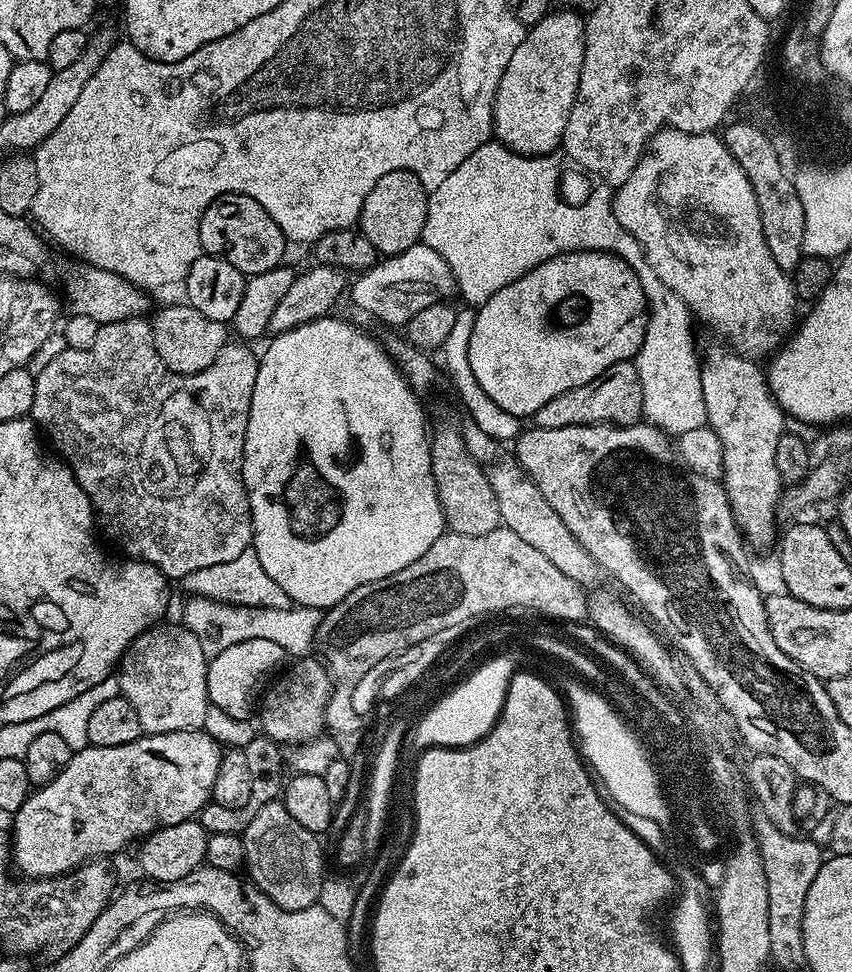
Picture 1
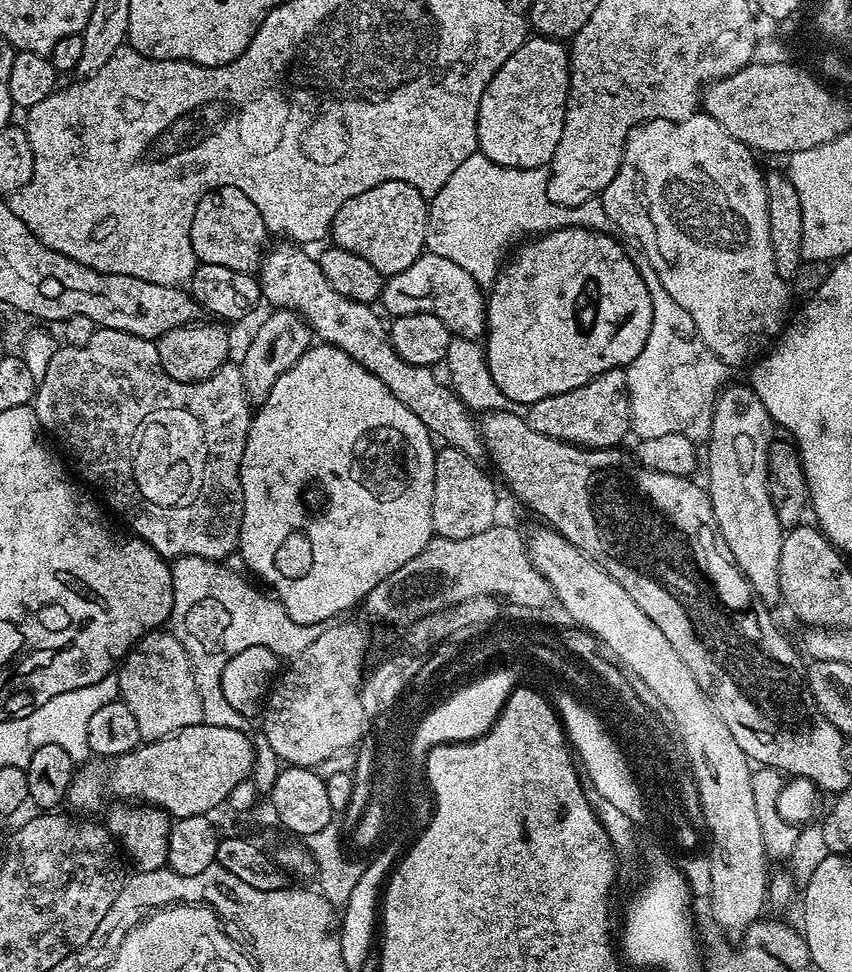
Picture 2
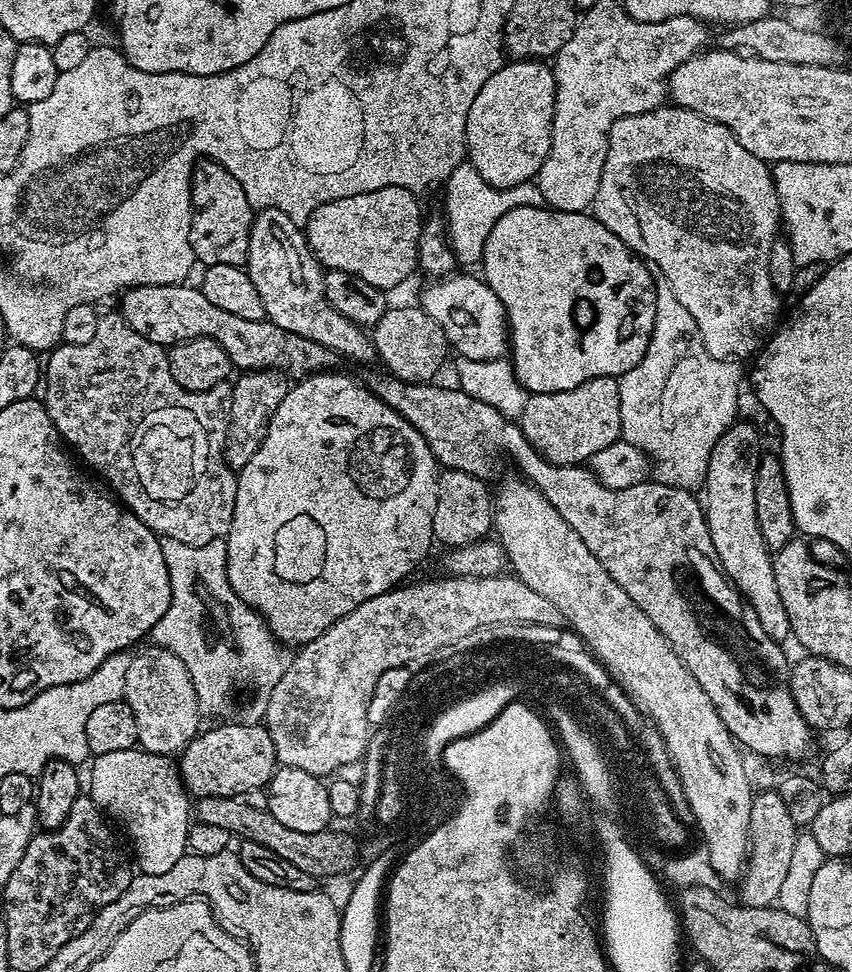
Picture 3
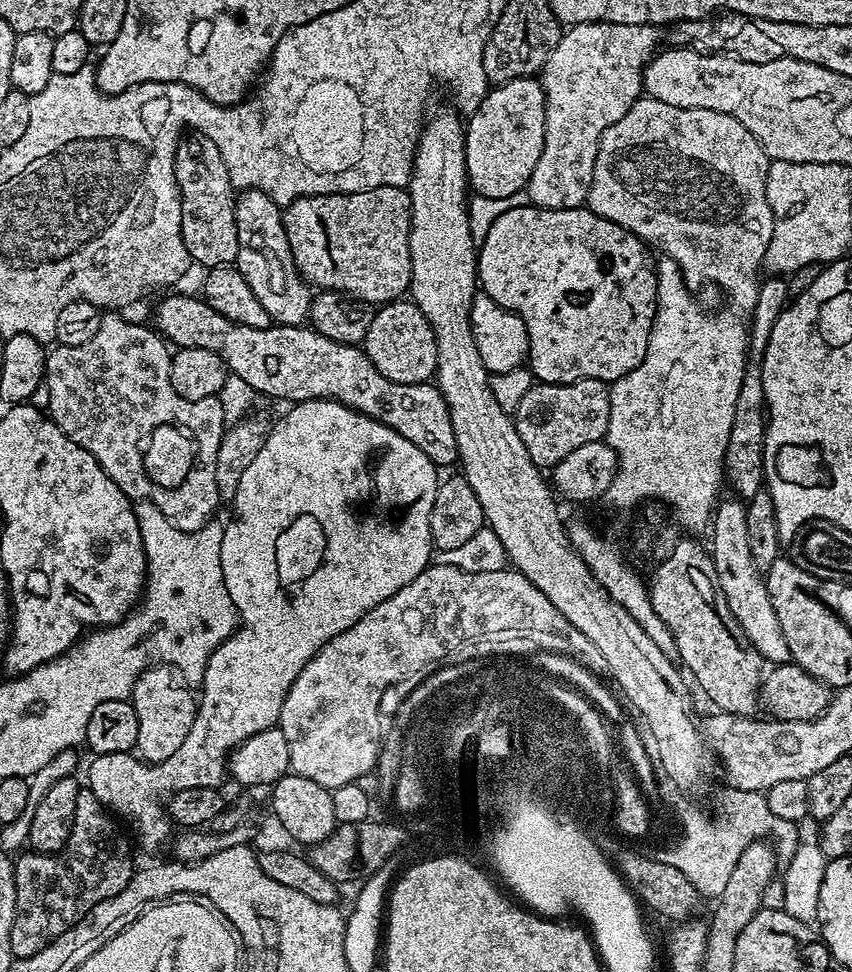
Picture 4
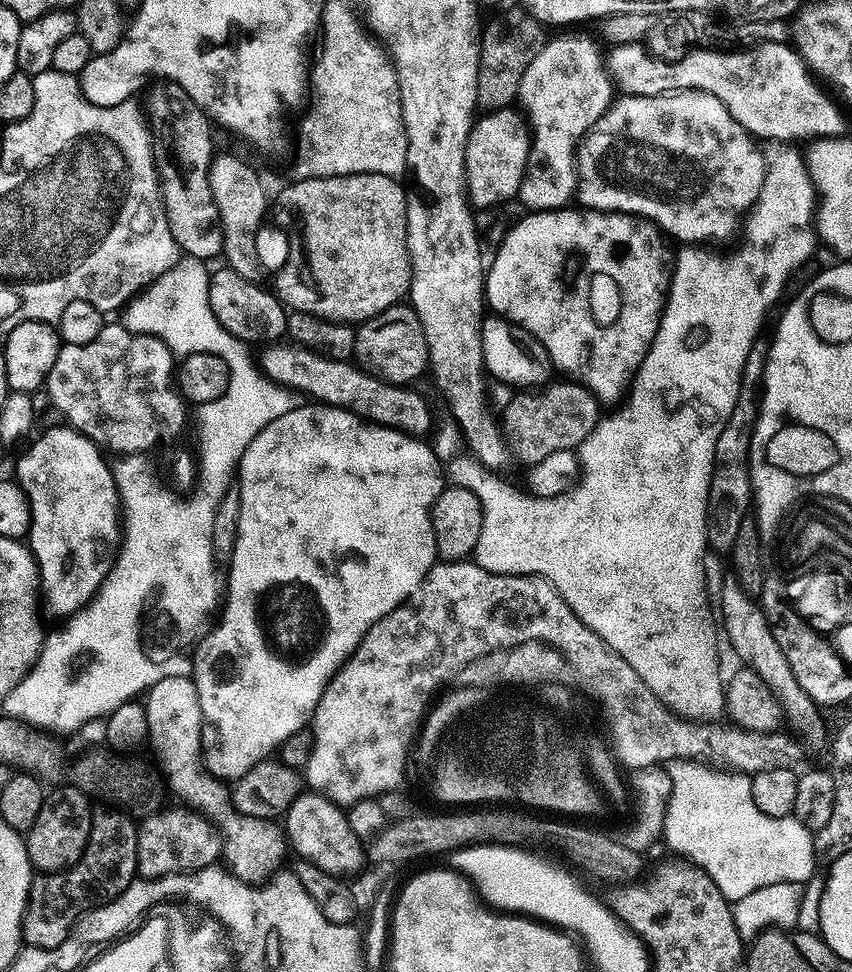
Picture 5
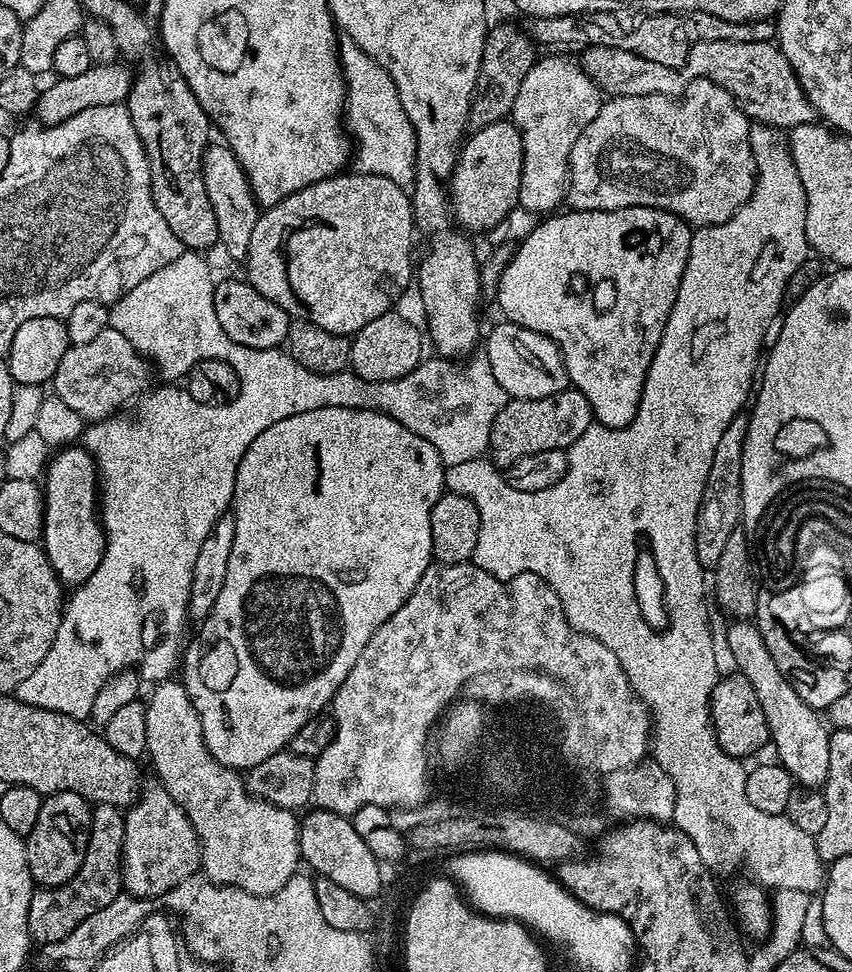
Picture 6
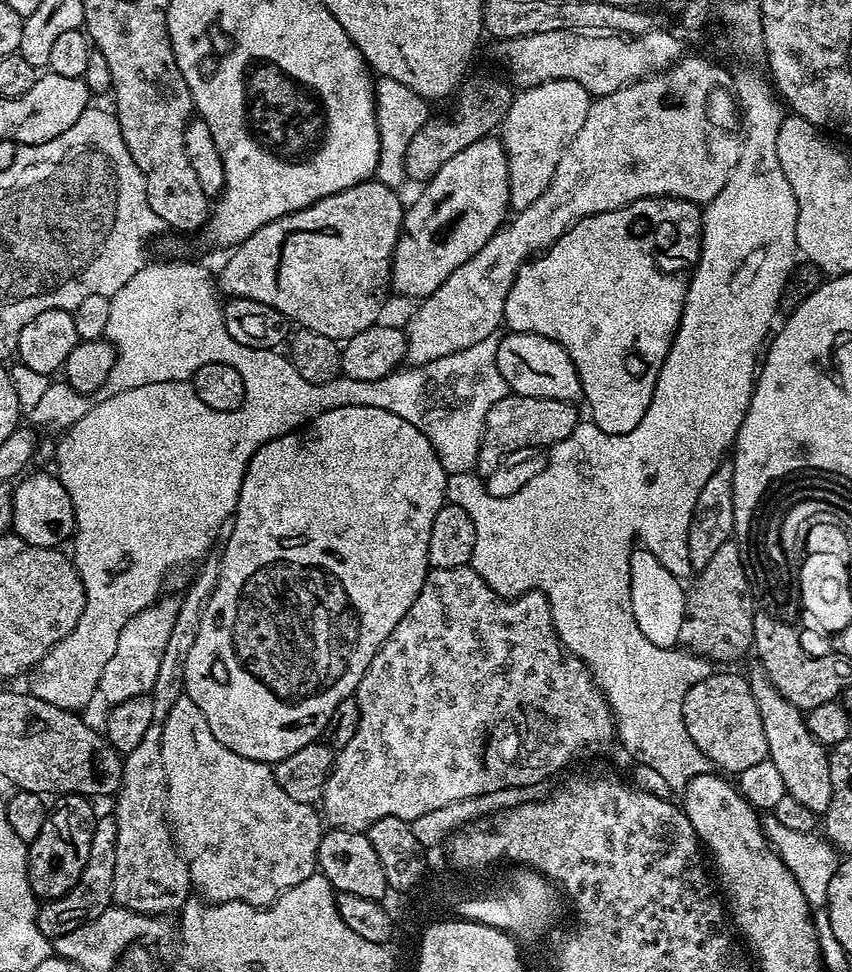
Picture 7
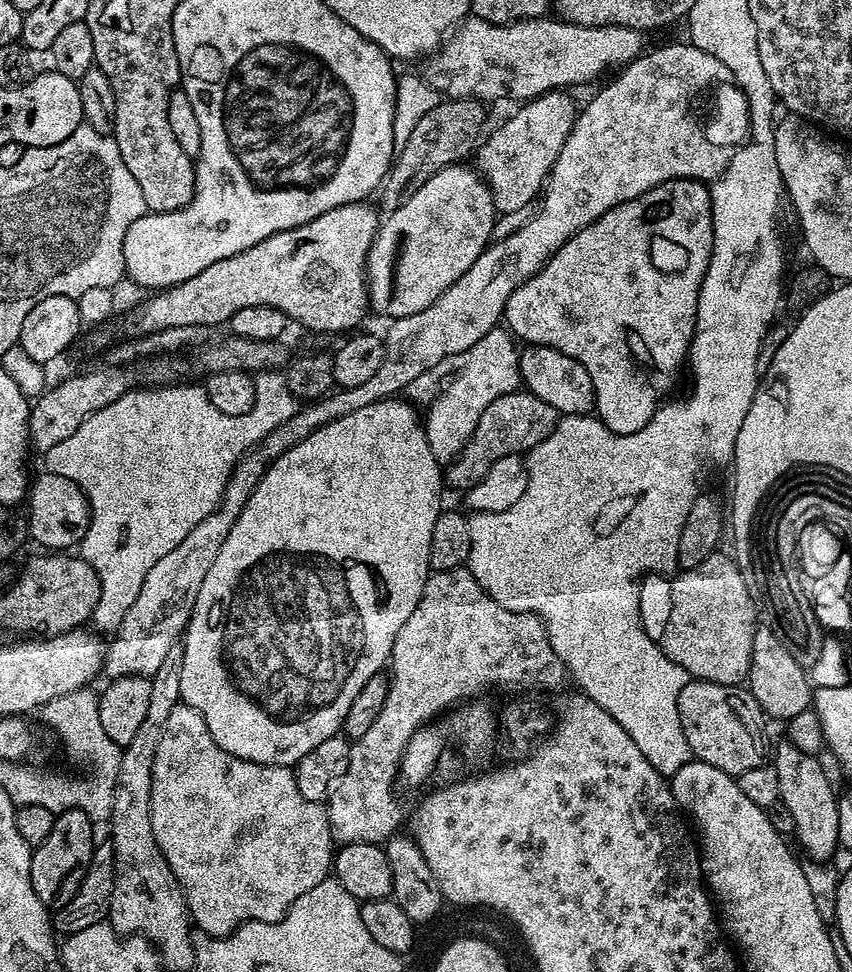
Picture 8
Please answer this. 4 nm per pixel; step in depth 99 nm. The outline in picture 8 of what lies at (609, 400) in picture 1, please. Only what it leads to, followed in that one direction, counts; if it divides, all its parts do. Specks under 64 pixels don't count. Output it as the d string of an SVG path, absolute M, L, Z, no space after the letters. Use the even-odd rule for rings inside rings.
M517 390L510 394L502 394L486 406L474 434L466 442L466 446L457 454L455 460L446 468L446 484L452 488L467 490L474 487L498 462L498 458L527 454L531 448L538 446L554 430L558 414L554 406L542 402L534 393Z

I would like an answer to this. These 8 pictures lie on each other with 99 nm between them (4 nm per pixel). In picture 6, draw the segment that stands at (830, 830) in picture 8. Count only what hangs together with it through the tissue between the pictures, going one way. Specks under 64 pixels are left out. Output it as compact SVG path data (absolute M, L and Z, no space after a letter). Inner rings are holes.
M744 618L732 622L728 628L728 652L736 663L735 671L744 676L746 682L754 686L754 694L758 694L762 714L766 714L771 747L776 747L780 755L777 756L779 763L799 787L823 789L830 774L830 728L821 713L798 698L794 686L790 686L782 670L778 670L770 650L766 650L766 642L762 642L762 634L755 623Z

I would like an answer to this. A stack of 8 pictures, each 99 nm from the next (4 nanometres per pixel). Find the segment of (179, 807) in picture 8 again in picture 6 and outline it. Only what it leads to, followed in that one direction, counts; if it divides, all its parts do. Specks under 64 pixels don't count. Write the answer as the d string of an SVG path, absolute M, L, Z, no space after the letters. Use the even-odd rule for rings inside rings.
M169 678L157 683L153 688L156 689L153 690L152 697L147 697L146 700L146 742L148 743L146 756L147 759L152 759L152 764L156 767L157 774L160 775L159 783L172 795L174 802L180 804L180 809L187 814L188 821L194 826L196 836L200 840L200 867L203 875L213 880L216 884L225 884L231 888L241 888L255 896L269 896L275 892L280 892L282 886L286 886L286 882L290 882L290 878L297 875L299 868L296 867L301 867L302 864L302 857L300 855L300 826L297 813L290 809L279 808L276 805L272 805L270 801L253 796L245 784L245 777L237 769L227 768L225 764L220 764L213 758L204 741L202 722L200 721L198 710L193 706L192 699L188 697L188 692L179 679Z

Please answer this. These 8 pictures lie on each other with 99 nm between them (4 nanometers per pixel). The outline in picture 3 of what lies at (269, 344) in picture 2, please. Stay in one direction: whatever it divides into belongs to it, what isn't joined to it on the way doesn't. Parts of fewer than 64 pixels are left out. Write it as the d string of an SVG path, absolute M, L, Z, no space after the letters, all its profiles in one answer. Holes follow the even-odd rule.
M279 370L241 371L231 381L231 385L232 401L228 411L224 461L228 463L229 468L239 470L242 466L246 466L246 462L250 462L250 458L258 451L258 446L262 446L268 433L270 418L274 410L278 410L278 402L282 402L282 398L288 393L290 380L285 373Z

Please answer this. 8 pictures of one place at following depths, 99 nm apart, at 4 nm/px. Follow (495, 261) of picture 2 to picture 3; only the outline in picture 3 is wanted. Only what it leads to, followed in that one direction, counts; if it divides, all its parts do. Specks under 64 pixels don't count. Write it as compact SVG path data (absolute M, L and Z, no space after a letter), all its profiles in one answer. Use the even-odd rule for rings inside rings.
M467 162L460 164L448 175L448 179L442 185L442 191L444 191L442 216L446 221L448 245L452 247L456 263L460 266L479 265L483 261L488 231L494 226L494 222L498 222L498 218L502 218L502 214L506 214L506 210L518 206L537 206L541 203L540 189L535 183L519 184L513 188L495 188Z

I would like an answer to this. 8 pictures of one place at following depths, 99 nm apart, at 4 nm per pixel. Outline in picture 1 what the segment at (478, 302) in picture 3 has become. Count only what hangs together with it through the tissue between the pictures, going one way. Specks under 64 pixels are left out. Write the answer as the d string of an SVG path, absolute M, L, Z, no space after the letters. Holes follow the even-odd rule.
M423 242L410 246L410 250L400 252L396 256L389 256L381 259L373 268L366 272L361 272L351 281L350 296L360 308L365 308L376 320L381 320L384 324L407 325L418 310L426 310L426 306L437 302L444 302L449 299L448 295L456 292L456 280L452 276L450 266L446 266L444 259L438 254L438 250L430 250Z

